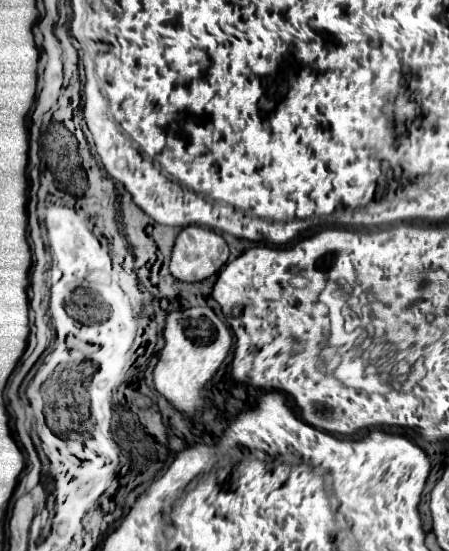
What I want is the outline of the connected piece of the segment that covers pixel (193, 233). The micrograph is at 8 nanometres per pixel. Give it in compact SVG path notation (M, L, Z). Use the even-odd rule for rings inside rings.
M185 227L173 247L169 271L175 279L195 283L203 281L225 267L229 247L225 239L205 227Z

